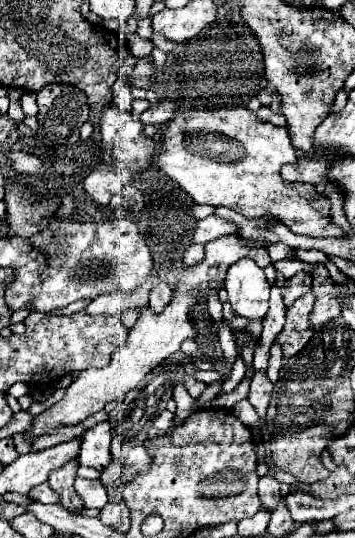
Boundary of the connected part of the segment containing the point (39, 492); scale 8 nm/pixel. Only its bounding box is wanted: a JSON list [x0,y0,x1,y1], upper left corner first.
[29,482,57,504]

